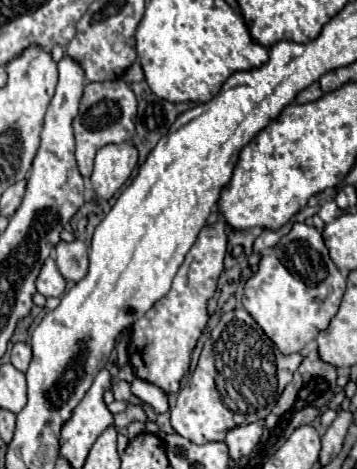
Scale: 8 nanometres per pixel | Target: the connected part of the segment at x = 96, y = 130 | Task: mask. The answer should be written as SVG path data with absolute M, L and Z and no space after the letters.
M107 81L107 83L87 83L81 99L79 115L73 121L75 141L77 141L77 165L83 177L89 177L93 171L95 153L109 143L127 139L135 135L135 115L137 115L137 99L131 87L123 81Z

